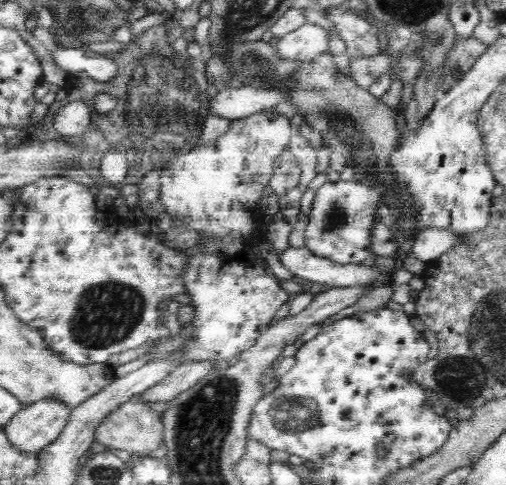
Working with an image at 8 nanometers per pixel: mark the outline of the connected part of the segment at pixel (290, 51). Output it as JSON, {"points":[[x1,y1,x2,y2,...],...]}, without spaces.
{"points":[[307,23,295,32,287,33,276,44,278,54,285,60,313,59,329,48,330,34,315,23]]}

